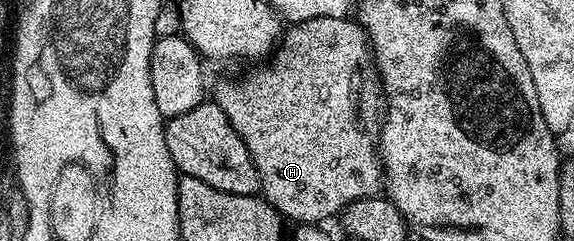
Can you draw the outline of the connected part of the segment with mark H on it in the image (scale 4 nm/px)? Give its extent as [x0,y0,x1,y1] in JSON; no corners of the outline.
[212,16,384,225]

